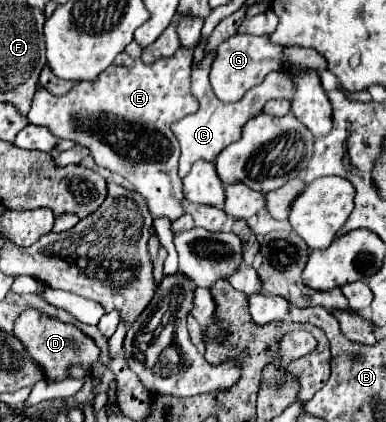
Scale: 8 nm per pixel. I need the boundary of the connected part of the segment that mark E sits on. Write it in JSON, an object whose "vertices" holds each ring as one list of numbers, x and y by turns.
{"vertices":[[180,47,174,57,158,59,150,65,142,63,142,59,132,59,126,53,120,53,114,63,98,77,94,85,78,83,66,95,54,97,48,91,36,91,32,109,28,113,28,121,38,127,46,127,56,139,70,139,76,145,82,145,90,151,90,157,98,167,106,167,112,173,124,175,136,191,146,199,150,215,168,217,174,223,184,215,182,209,182,179,178,177,178,153,180,145,174,137,170,125,186,115,198,111,198,101,190,89,190,63,196,47]]}

